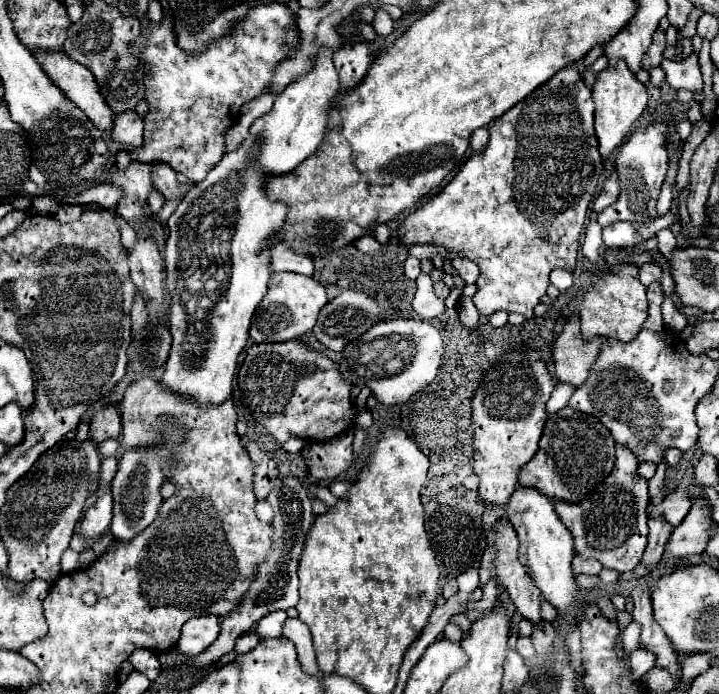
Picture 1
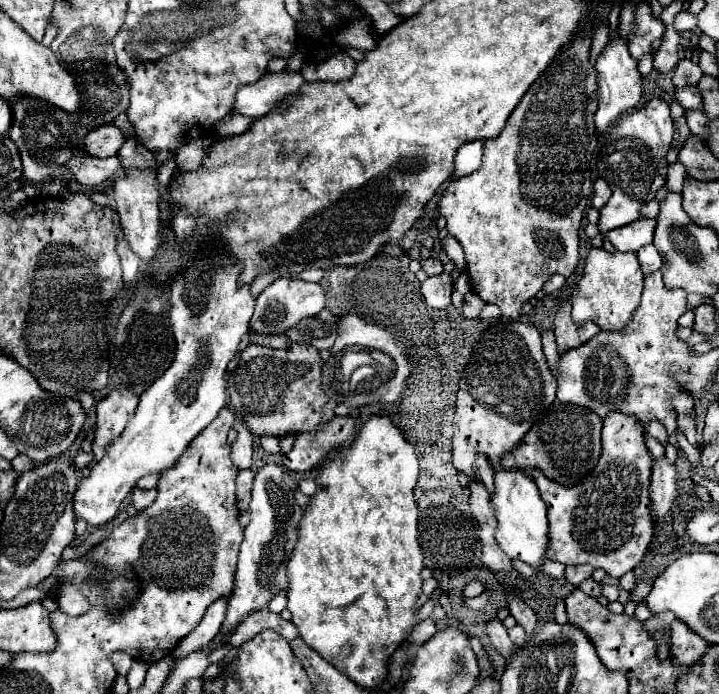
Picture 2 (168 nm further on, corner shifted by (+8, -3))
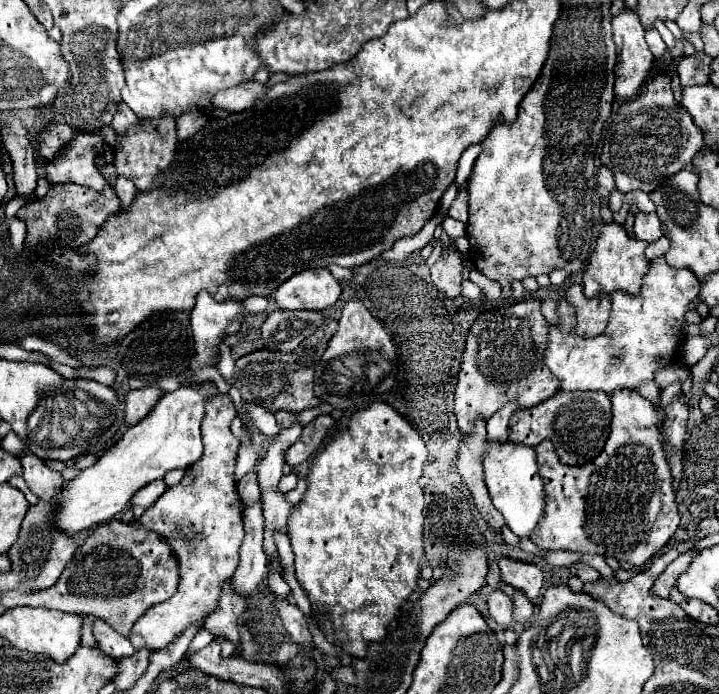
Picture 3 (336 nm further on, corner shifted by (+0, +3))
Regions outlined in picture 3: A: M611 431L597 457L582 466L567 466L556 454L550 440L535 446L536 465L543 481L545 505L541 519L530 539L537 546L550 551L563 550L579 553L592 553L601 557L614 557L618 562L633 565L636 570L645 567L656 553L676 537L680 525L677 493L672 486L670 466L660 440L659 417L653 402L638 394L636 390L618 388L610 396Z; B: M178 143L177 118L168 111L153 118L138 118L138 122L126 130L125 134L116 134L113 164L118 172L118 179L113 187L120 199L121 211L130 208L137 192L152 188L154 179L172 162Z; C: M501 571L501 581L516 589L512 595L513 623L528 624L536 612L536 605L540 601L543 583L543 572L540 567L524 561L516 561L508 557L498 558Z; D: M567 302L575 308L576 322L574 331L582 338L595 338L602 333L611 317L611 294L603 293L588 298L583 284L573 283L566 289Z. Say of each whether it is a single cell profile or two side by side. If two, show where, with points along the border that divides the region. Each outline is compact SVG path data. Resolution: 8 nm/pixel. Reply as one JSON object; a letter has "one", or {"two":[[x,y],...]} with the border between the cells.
{"A":"one","B":{"two":[[118,175],[121,174],[128,178],[137,191]]},"C":{"two":[[516,590],[519,589],[535,605]]},"D":"one"}

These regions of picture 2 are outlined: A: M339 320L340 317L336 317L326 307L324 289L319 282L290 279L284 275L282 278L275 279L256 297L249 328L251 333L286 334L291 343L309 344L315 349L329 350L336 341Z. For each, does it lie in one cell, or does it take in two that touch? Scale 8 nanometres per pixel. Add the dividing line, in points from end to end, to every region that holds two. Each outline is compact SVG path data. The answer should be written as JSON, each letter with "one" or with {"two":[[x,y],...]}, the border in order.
{"A":{"two":[[326,308],[322,308],[314,316],[302,318],[284,333]]}}

